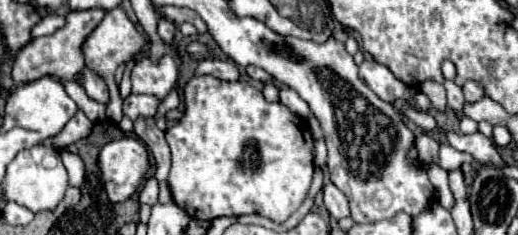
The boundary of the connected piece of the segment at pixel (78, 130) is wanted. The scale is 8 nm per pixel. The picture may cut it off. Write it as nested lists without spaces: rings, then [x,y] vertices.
[[[77,111],[75,117],[65,125],[65,129],[57,137],[47,139],[45,143],[53,147],[67,147],[79,139],[85,139],[91,133],[91,129],[93,129],[93,123],[85,117],[83,111]]]

